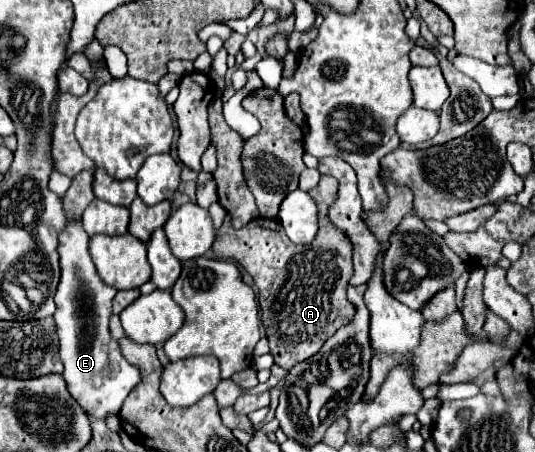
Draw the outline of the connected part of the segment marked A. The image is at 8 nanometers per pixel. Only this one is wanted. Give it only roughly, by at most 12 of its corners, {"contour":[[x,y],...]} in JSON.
{"contour":[[338,180],[309,194],[312,244],[278,218],[212,248],[258,286],[270,354],[284,370],[314,356],[354,314],[352,242],[328,218]]}

